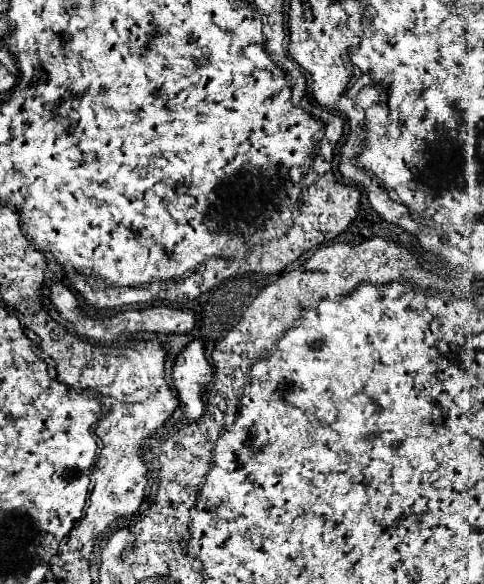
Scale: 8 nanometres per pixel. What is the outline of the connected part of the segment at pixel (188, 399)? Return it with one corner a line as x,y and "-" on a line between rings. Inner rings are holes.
191,341
177,357
173,367
175,387
181,403
185,403
185,415
189,421
197,421
203,415
201,391
207,383
211,383
211,375
213,369
205,357
203,343

